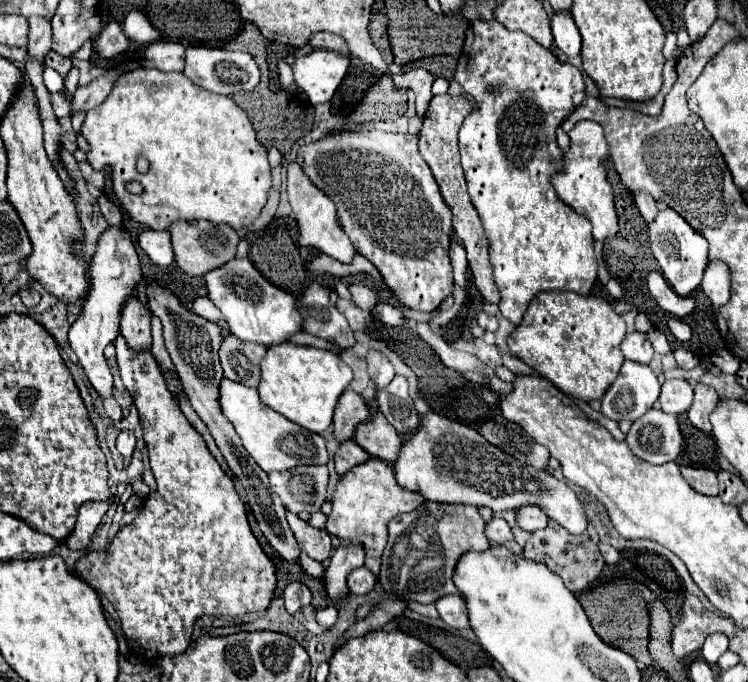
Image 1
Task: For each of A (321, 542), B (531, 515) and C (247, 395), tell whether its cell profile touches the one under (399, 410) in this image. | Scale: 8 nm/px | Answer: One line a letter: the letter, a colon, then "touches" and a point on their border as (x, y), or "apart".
A: apart
B: apart
C: apart

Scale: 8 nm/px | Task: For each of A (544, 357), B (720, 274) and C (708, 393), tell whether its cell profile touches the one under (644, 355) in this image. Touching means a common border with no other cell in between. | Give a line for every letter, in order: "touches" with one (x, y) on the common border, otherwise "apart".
A: touches (620, 346)
B: apart
C: apart

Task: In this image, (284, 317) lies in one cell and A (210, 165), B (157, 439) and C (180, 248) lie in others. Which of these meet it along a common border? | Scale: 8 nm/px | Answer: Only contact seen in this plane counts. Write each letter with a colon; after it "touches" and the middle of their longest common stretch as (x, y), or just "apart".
A: apart
B: apart
C: touches (219, 267)

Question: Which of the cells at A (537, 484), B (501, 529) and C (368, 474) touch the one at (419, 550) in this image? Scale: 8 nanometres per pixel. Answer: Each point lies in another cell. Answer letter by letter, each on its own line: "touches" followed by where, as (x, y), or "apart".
A: touches (452, 503)
B: touches (487, 535)
C: touches (386, 533)

